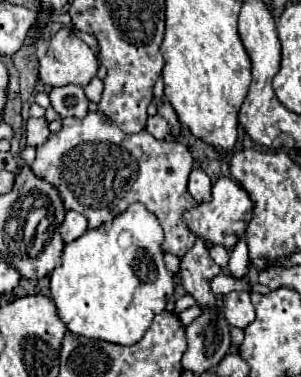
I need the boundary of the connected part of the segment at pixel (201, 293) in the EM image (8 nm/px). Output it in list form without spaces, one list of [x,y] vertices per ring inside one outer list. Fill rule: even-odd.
[[[197,240],[193,248],[181,258],[177,276],[185,292],[191,294],[201,308],[209,308],[209,306],[217,306],[217,298],[209,290],[209,280],[219,272],[225,270],[217,268],[217,264],[209,258],[207,246],[201,240]]]

